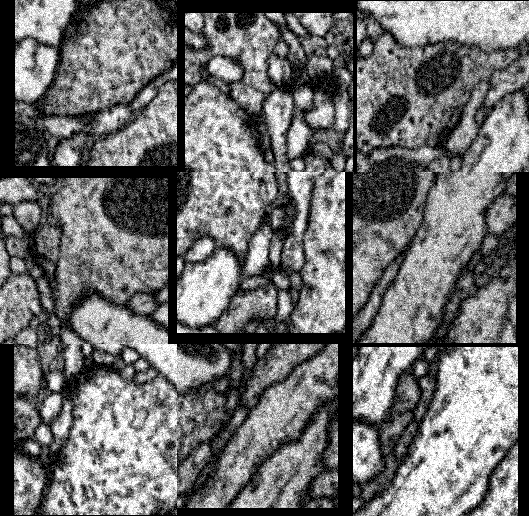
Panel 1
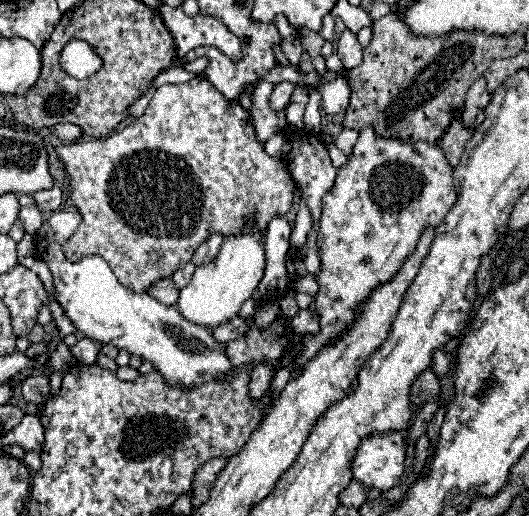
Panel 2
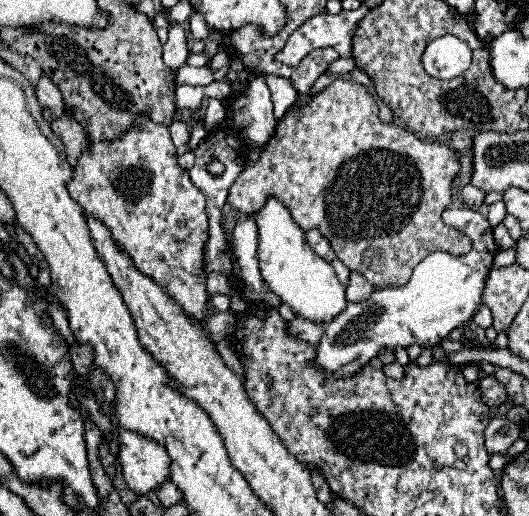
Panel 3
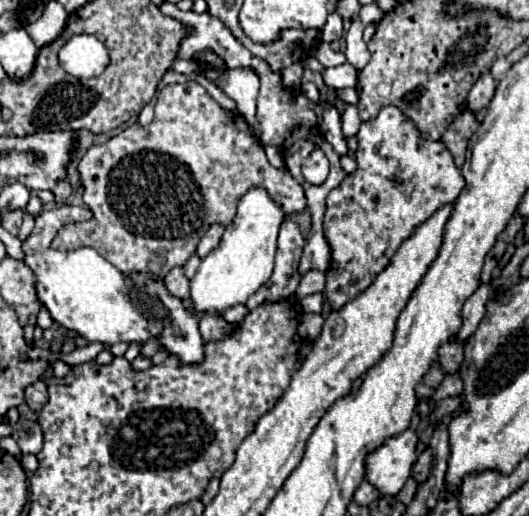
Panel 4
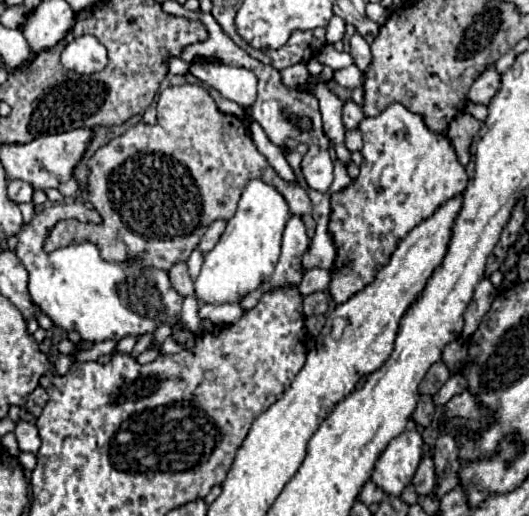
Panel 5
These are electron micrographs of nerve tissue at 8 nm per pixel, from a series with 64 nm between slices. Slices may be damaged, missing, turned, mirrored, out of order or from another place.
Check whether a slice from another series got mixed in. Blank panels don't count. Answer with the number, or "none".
none

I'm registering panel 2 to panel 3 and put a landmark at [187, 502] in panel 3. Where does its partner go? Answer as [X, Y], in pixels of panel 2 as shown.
[341, 502]

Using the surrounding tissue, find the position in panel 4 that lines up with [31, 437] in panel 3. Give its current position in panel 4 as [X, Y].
[497, 437]

